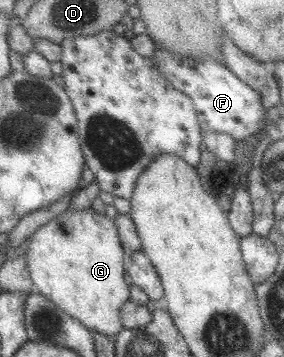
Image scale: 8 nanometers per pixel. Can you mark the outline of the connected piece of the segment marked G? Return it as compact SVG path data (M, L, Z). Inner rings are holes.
M90 207L64 211L29 235L23 257L34 290L79 321L86 329L109 338L114 338L120 330L125 329L120 323L120 306L129 299L129 286L124 283L127 260L120 246L116 226L105 214L95 212Z

